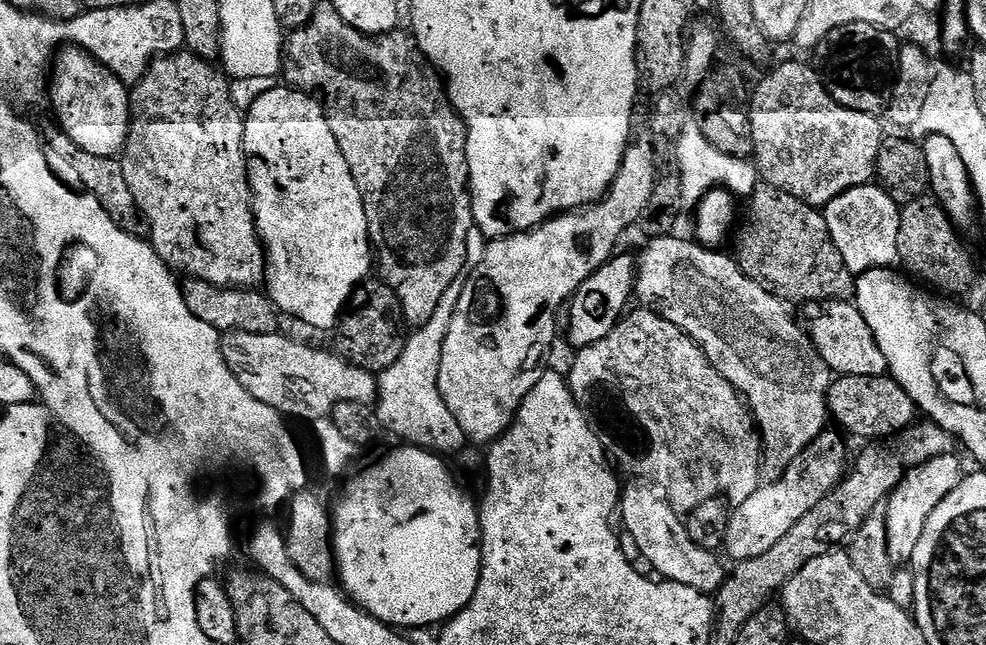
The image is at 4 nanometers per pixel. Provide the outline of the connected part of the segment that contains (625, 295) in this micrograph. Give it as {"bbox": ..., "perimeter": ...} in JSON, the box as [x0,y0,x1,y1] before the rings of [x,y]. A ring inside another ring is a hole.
{"bbox":[568,254,638,350],"perimeter":[[[621,254],[613,255],[572,297],[568,306],[568,340],[574,346],[573,349],[579,350],[600,342],[627,311],[626,306],[635,293],[638,264],[634,256]]]}

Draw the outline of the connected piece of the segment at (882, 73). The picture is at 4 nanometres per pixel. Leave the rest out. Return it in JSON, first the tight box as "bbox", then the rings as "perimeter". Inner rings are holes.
{"bbox":[814,22,900,114],"perimeter":[[[850,22],[846,26],[838,26],[826,34],[826,38],[814,49],[814,67],[828,83],[828,92],[841,104],[850,110],[870,112],[873,114],[887,113],[892,104],[892,95],[896,89],[896,74],[900,67],[899,40],[895,31],[879,28],[870,22]]]}

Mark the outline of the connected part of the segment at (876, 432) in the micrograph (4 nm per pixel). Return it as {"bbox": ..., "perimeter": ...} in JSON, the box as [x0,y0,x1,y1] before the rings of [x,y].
{"bbox":[828,374,918,441],"perimeter":[[[888,374],[836,376],[832,381],[832,389],[828,392],[828,411],[831,419],[837,420],[841,424],[839,427],[849,437],[861,436],[864,440],[883,441],[894,437],[918,420],[918,409],[910,394]]]}

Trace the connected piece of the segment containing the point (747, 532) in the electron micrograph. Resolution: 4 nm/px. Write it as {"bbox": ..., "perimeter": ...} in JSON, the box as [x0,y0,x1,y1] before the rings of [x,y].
{"bbox":[723,431,849,561],"perimeter":[[[839,431],[836,432],[821,432],[814,442],[810,442],[810,446],[806,446],[806,450],[802,450],[802,454],[798,454],[798,458],[794,458],[794,462],[790,462],[781,480],[761,483],[760,488],[754,490],[750,498],[746,498],[746,502],[731,509],[723,551],[729,552],[733,561],[749,560],[758,558],[758,554],[766,554],[766,550],[776,545],[792,529],[794,522],[802,518],[802,514],[814,510],[814,506],[818,506],[826,494],[840,485],[849,467],[848,448],[844,445],[845,437]]]}

